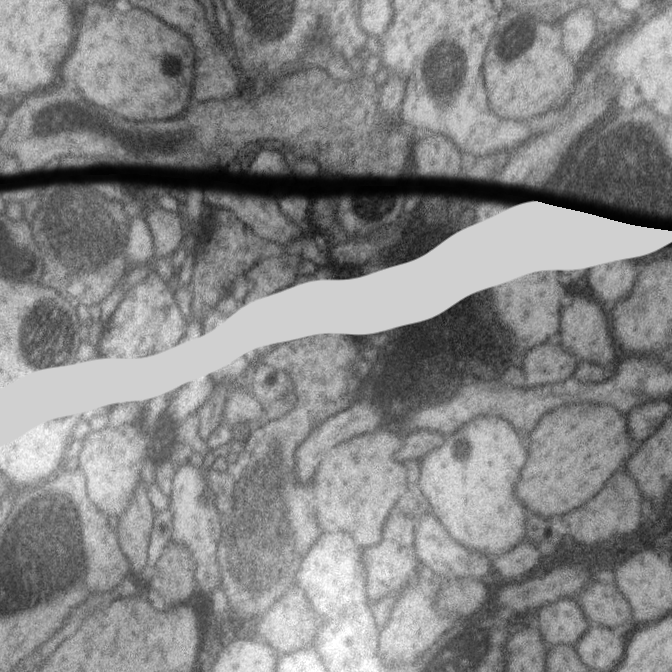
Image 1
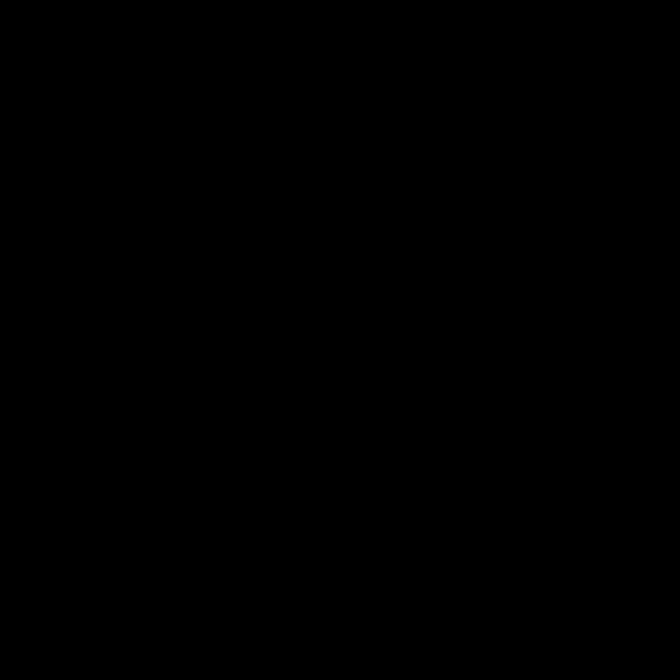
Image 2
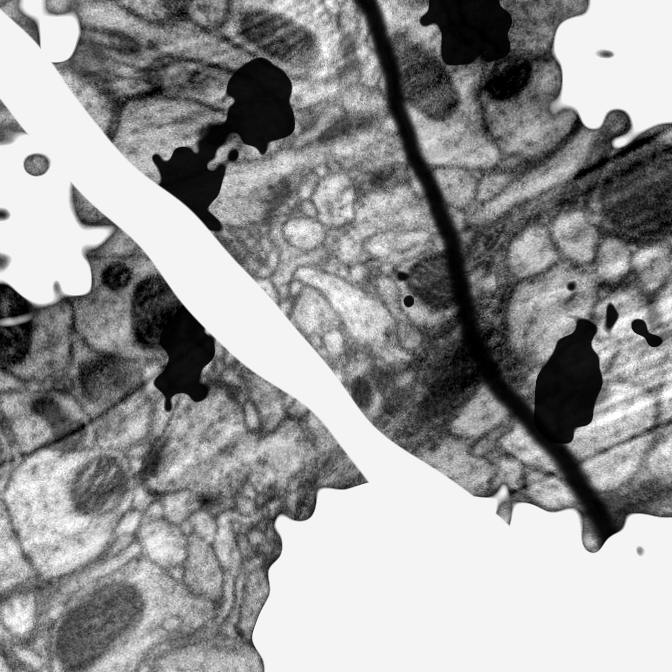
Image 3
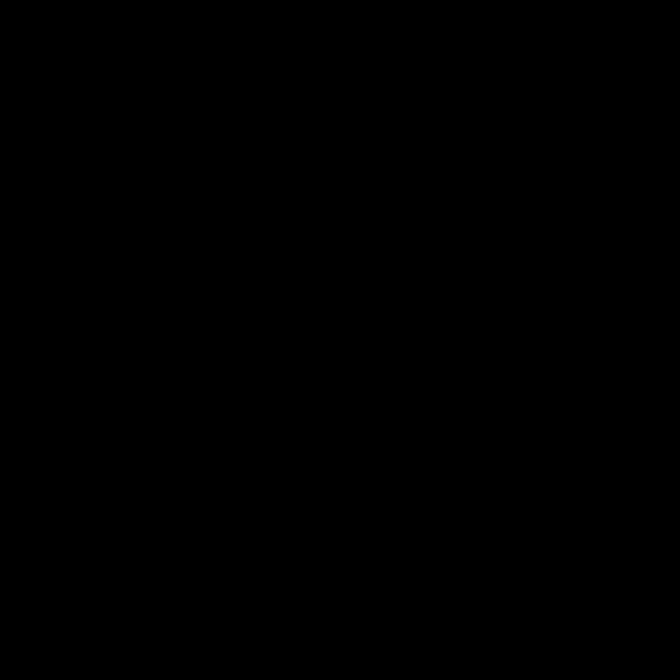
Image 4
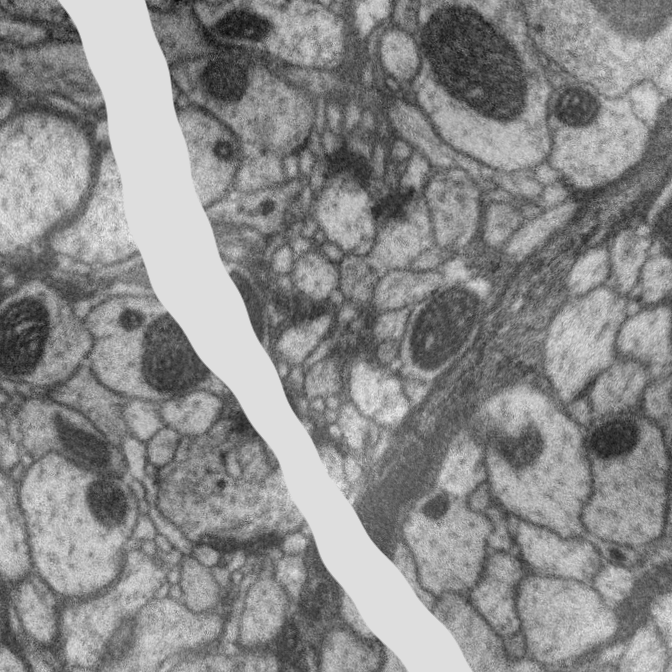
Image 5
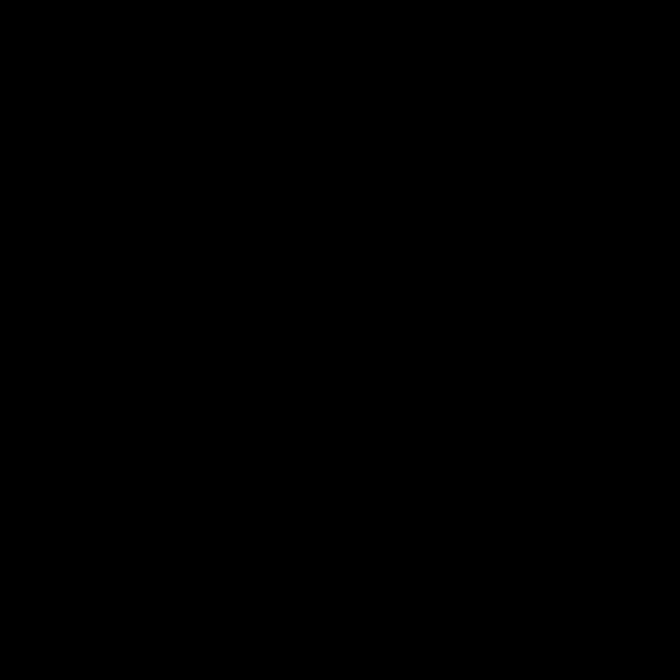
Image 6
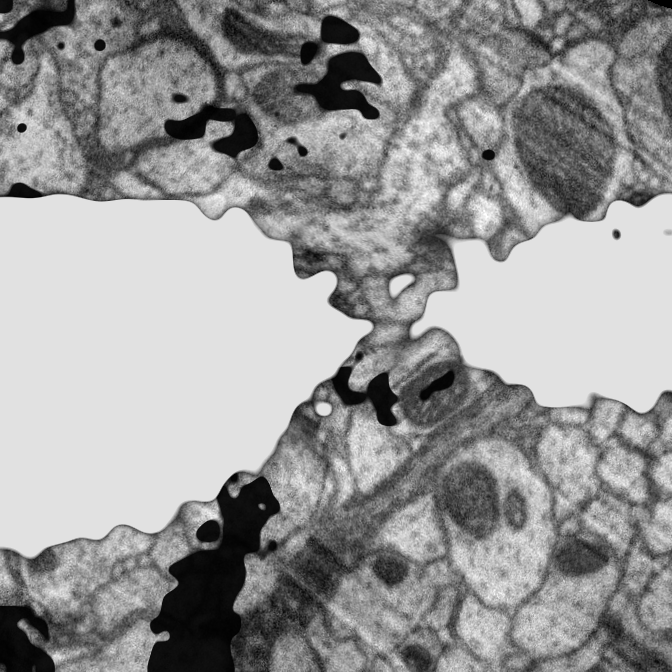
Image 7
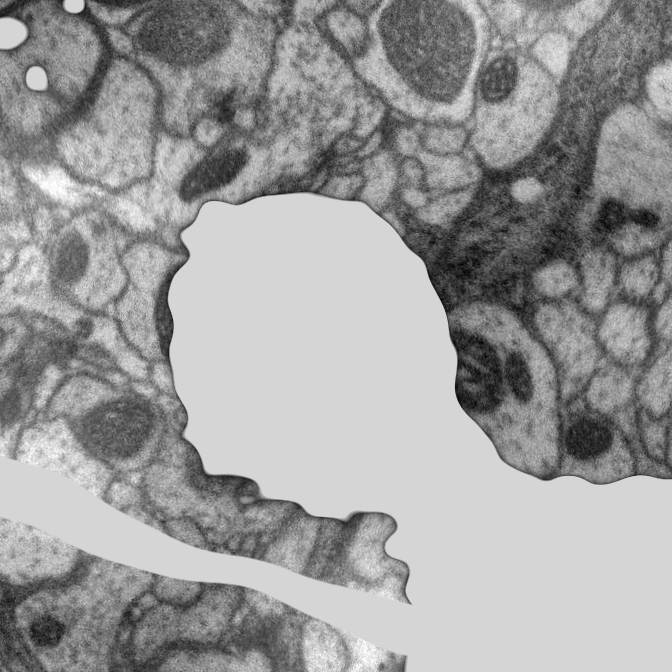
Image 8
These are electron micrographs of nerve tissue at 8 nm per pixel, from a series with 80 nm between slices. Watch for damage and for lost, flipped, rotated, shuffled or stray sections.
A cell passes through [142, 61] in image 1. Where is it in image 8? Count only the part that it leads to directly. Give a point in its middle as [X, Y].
[121, 136]

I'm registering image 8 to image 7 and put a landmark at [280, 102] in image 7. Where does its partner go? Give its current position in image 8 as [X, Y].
[171, 44]

